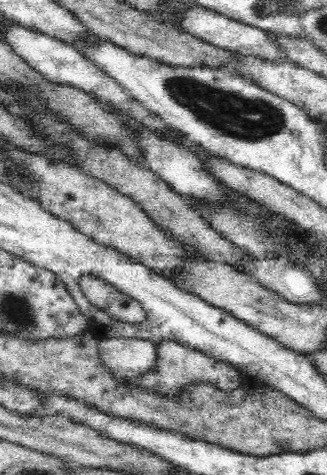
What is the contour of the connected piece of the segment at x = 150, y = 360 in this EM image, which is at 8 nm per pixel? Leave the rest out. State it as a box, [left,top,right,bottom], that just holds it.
[99,337,157,382]

